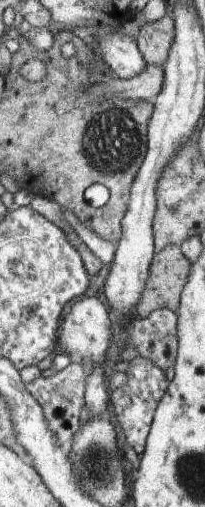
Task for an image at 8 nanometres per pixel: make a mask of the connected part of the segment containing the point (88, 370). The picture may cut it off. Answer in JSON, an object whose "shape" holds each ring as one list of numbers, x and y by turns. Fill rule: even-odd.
{"shape":[[70,363,65,369,45,377,39,376,32,382,27,382,26,387,35,396,35,399,42,405,45,411,46,420,51,429,58,436,58,443,64,447,71,445,74,435,81,427,81,411,86,405,86,383,87,378,94,375,95,363,75,364]]}

